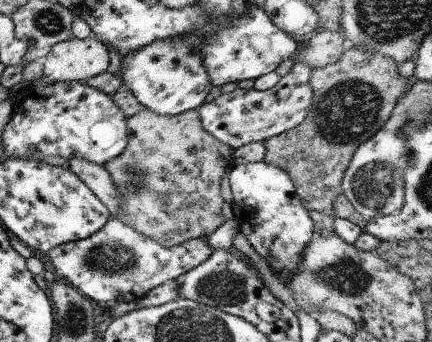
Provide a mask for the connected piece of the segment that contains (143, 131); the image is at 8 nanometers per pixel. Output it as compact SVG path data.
M145 108L126 119L126 133L128 143L124 151L103 165L111 175L120 196L120 211L111 218L121 221L165 248L179 246L194 238L206 237L224 223L221 216L224 201L219 194L219 188L223 171L232 166L233 150L202 129L196 110L169 116L156 115Z

